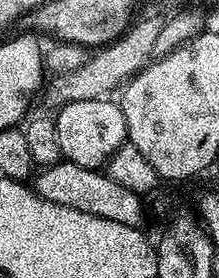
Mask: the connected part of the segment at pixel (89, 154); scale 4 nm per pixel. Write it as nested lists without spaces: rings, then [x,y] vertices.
[[[116,99],[84,100],[64,104],[55,112],[55,131],[59,133],[59,150],[62,157],[75,166],[104,169],[105,163],[127,143],[127,122]]]

